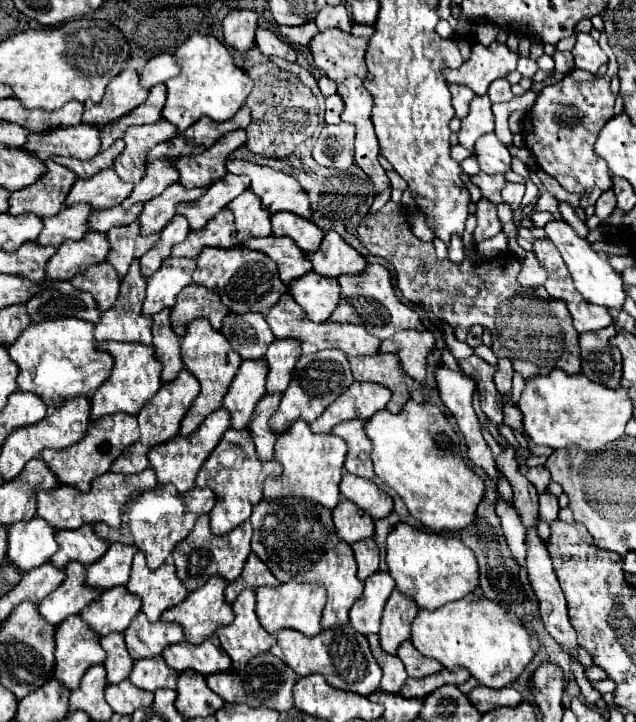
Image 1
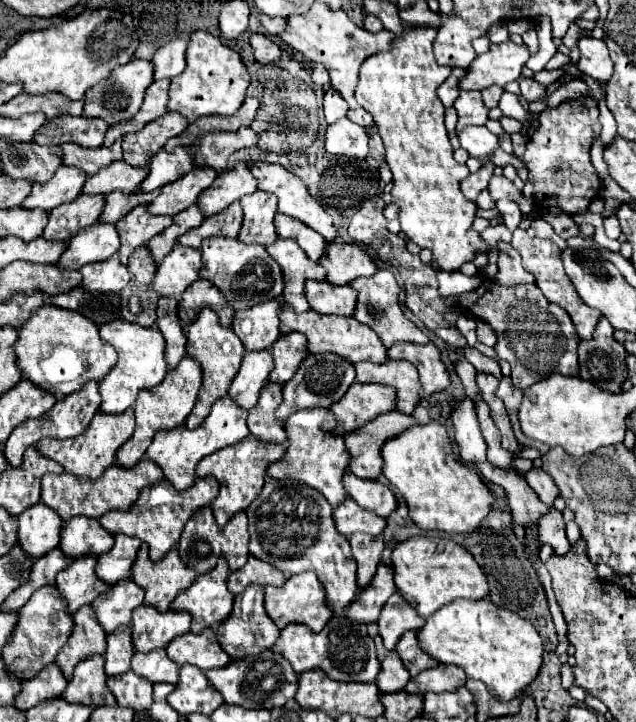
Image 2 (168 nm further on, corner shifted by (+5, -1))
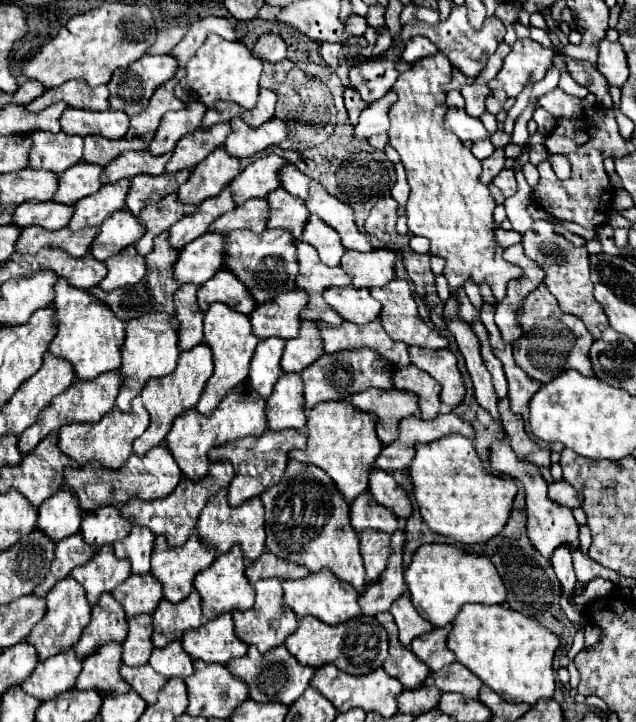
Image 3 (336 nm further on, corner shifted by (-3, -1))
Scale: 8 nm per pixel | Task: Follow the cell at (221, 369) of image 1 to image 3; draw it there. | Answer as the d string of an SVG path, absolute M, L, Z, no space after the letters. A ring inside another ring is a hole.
M213 303L209 307L209 311L205 313L205 343L209 345L209 349L213 353L215 373L207 381L205 391L203 391L201 399L199 399L199 405L195 407L203 415L211 413L233 387L237 387L241 381L247 379L249 361L251 361L251 357L255 353L255 347L257 347L259 339L251 333L251 323L249 323L247 315L233 311L223 303Z

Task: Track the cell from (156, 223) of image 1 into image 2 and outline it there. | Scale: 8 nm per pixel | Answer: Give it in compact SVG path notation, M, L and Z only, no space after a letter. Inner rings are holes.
M193 169L181 179L165 185L157 199L149 205L149 213L157 215L177 215L189 205L193 205L203 189L207 189L217 177L215 169Z

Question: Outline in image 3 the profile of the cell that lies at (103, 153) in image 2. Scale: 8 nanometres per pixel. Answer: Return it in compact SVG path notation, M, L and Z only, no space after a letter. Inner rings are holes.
M145 133L143 137L135 137L133 141L107 141L103 137L85 137L85 151L83 161L93 165L109 165L115 157L119 157L123 151L141 151L149 149L149 143L153 139L153 133Z

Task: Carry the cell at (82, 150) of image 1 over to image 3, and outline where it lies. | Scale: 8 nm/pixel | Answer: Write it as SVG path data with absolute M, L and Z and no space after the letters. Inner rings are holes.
M65 109L61 119L61 131L67 135L99 135L109 141L123 139L129 129L129 119L119 111L91 111L91 109Z

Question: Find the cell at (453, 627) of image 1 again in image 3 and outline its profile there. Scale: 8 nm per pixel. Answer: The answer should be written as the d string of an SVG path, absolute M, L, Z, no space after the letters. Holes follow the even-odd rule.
M463 605L457 613L453 627L449 631L447 647L455 653L457 661L467 665L487 687L499 693L505 701L535 705L537 699L549 699L555 691L553 655L559 645L559 637L545 629L539 621L529 619L513 609L503 609L503 605Z

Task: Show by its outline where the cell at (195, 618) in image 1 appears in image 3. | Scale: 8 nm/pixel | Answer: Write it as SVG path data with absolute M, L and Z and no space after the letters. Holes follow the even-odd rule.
M239 545L233 547L229 553L219 555L209 569L201 571L195 577L195 589L201 595L203 615L207 621L217 619L223 613L231 613L235 609L237 611L251 609L251 605L255 603L255 591L253 585L247 585L247 579L243 577L243 553L239 551Z

